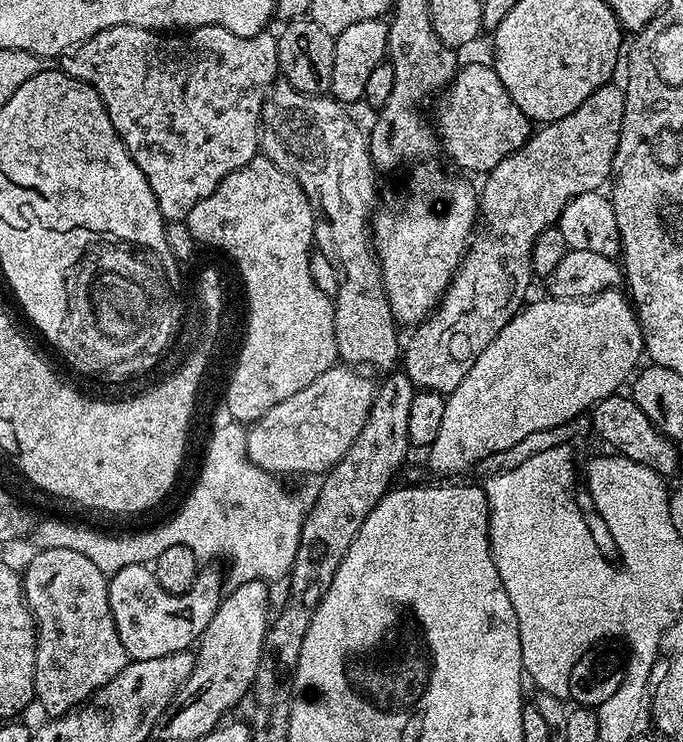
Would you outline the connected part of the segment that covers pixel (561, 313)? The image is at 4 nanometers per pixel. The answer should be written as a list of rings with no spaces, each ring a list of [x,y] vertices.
[[[620,290],[600,292],[597,296],[589,296],[587,300],[543,298],[544,300],[534,301],[535,299],[533,299],[527,306],[521,308],[520,313],[513,320],[506,322],[506,326],[502,326],[502,330],[494,338],[494,342],[490,342],[490,346],[486,346],[486,350],[482,350],[482,354],[478,354],[478,362],[474,362],[474,366],[470,366],[470,374],[466,374],[466,378],[462,378],[462,382],[458,382],[458,386],[453,392],[447,393],[446,410],[442,414],[442,427],[438,430],[438,438],[426,452],[429,466],[440,475],[437,477],[459,477],[456,476],[459,472],[464,472],[467,468],[475,469],[477,462],[482,458],[486,458],[490,454],[498,454],[498,450],[507,450],[508,447],[517,444],[521,438],[535,434],[537,430],[550,430],[554,426],[567,424],[568,421],[585,415],[599,400],[613,395],[619,389],[616,387],[624,379],[627,381],[637,371],[638,365],[641,363],[641,361],[639,362],[640,356],[642,360],[645,355],[644,334],[640,329],[640,320],[636,316],[631,299],[623,291],[621,292]]]

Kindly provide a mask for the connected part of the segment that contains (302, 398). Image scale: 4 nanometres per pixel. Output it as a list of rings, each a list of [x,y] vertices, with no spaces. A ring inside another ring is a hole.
[[[333,366],[326,370],[326,374],[318,374],[306,390],[298,390],[298,394],[290,394],[278,406],[274,406],[261,420],[255,421],[247,429],[248,457],[262,470],[273,474],[280,472],[320,472],[327,473],[341,458],[354,446],[354,438],[362,434],[362,426],[366,426],[372,404],[376,401],[377,385],[372,385],[368,376],[363,376],[363,371],[352,366]]]

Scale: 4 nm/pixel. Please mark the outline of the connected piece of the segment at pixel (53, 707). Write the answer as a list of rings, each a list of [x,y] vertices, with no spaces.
[[[49,548],[39,549],[35,553],[37,556],[28,564],[28,569],[23,569],[22,583],[24,585],[24,599],[28,601],[28,609],[38,625],[38,637],[36,639],[36,700],[49,713],[49,717],[64,716],[80,707],[81,704],[91,701],[99,688],[104,688],[126,667],[130,662],[128,651],[124,649],[122,638],[119,637],[116,629],[114,614],[110,608],[110,598],[108,597],[108,581],[109,577],[105,576],[102,570],[98,570],[98,566],[94,566],[94,562],[90,562],[90,558],[84,557],[82,554],[76,553],[75,550],[50,550]]]

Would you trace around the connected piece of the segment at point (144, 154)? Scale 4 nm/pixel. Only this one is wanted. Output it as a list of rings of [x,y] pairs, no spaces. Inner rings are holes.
[[[110,26],[106,30],[98,30],[90,38],[70,46],[58,57],[59,71],[65,72],[70,78],[81,80],[88,84],[100,97],[110,114],[110,122],[114,130],[122,138],[130,158],[146,174],[146,182],[150,182],[150,190],[154,190],[154,198],[158,198],[158,210],[162,210],[165,221],[187,221],[190,210],[202,202],[202,198],[210,198],[214,190],[228,174],[234,174],[246,162],[250,162],[262,148],[262,121],[264,118],[264,101],[272,91],[278,80],[280,63],[278,62],[278,46],[276,36],[271,31],[259,32],[256,36],[239,36],[222,26],[202,26],[191,30],[181,31],[179,34],[169,34],[164,30],[139,28],[138,26]]]

